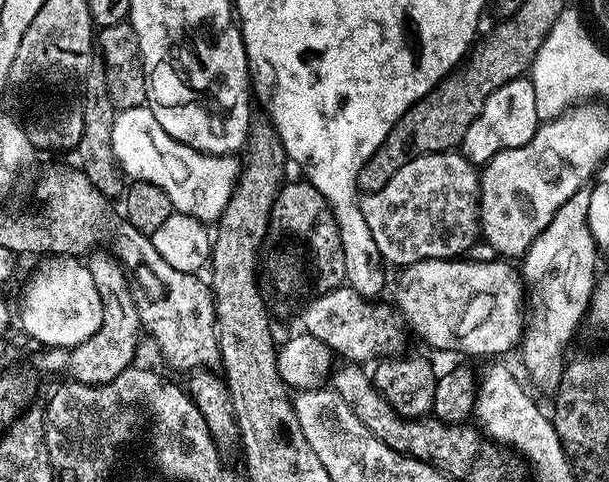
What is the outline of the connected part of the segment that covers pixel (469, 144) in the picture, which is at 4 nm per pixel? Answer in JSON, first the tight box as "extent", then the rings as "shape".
{"extent":[461,77,541,164],"shape":[[[530,77],[514,78],[509,84],[501,84],[497,92],[485,100],[477,120],[469,124],[461,143],[461,153],[472,164],[486,164],[497,152],[509,148],[521,148],[538,131],[541,123],[537,116],[537,96],[533,92]]]}

